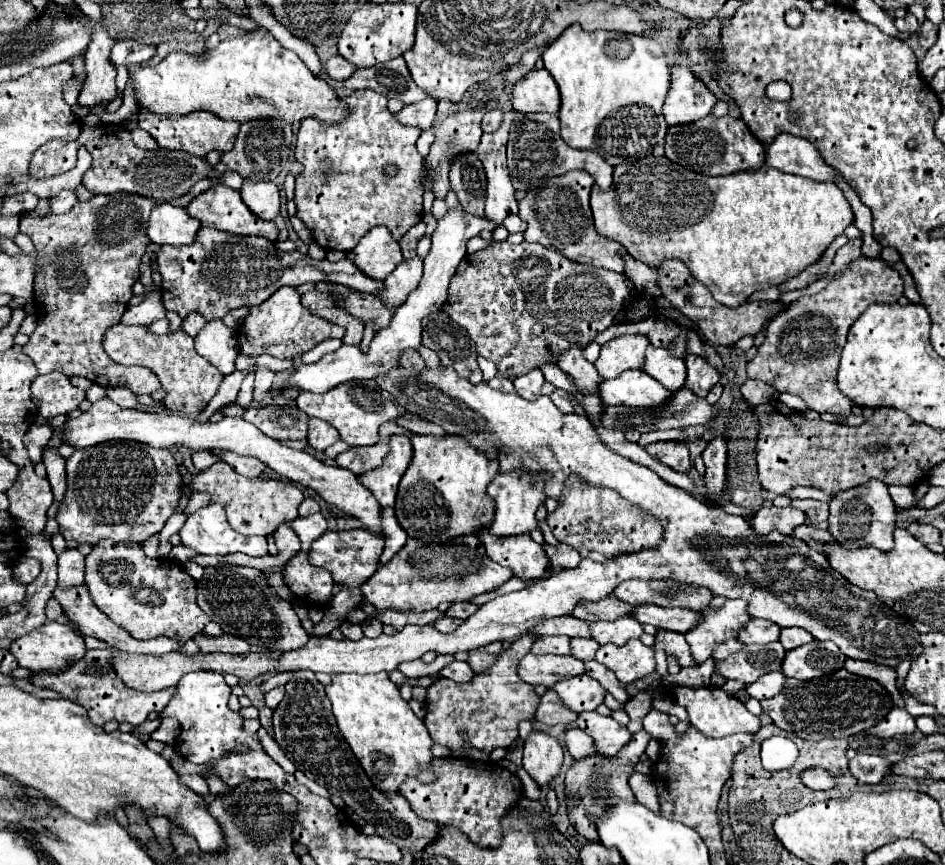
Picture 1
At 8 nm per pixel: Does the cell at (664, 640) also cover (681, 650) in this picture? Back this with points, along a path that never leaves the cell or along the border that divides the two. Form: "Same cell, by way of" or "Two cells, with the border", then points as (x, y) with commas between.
Same cell, by way of (673, 645)

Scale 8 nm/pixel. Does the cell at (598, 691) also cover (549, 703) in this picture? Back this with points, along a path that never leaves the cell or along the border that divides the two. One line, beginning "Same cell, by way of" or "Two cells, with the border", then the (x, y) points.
Two cells, with the border (550, 689), (560, 697), (560, 700), (562, 700), (562, 702), (566, 705), (566, 708), (569, 708), (572, 712), (575, 712), (577, 715)

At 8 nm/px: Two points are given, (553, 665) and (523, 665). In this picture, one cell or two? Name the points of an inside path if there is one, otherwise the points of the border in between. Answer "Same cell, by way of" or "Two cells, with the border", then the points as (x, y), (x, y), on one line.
Same cell, by way of (538, 665)

